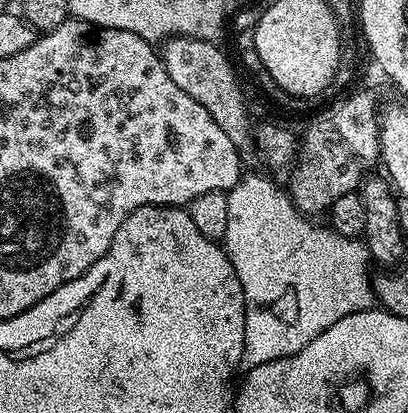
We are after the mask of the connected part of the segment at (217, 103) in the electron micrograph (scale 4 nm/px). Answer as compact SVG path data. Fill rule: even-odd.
M173 37L163 44L164 51L162 47L164 68L166 73L170 73L170 81L174 81L174 85L178 85L178 89L182 89L182 93L190 93L190 97L194 97L194 101L198 101L198 105L202 105L202 109L206 109L210 113L210 117L214 117L214 121L218 121L218 125L222 125L226 137L230 137L230 141L234 141L241 156L248 157L248 154L254 151L254 131L250 123L248 127L248 111L244 108L244 95L240 92L240 83L236 80L235 73L232 72L231 61L216 46L217 44L212 41Z

